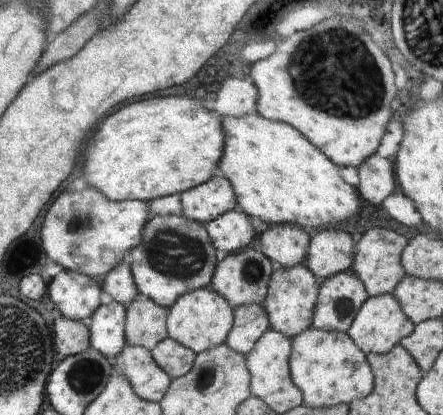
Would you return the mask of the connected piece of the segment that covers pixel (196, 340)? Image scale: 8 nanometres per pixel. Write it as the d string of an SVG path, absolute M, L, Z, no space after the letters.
M203 287L182 294L169 309L166 318L168 337L190 348L195 354L226 342L233 328L234 309L211 287Z

